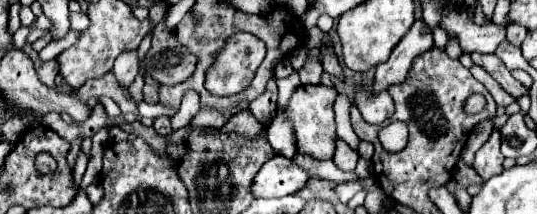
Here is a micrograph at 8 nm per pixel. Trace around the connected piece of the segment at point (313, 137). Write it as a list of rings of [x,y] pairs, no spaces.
[[[300,85],[292,93],[288,105],[284,107],[284,115],[292,123],[298,153],[306,153],[314,159],[332,159],[334,137],[336,137],[336,123],[334,123],[334,109],[332,109],[334,99],[336,99],[336,91],[324,85],[304,85],[304,87]]]

